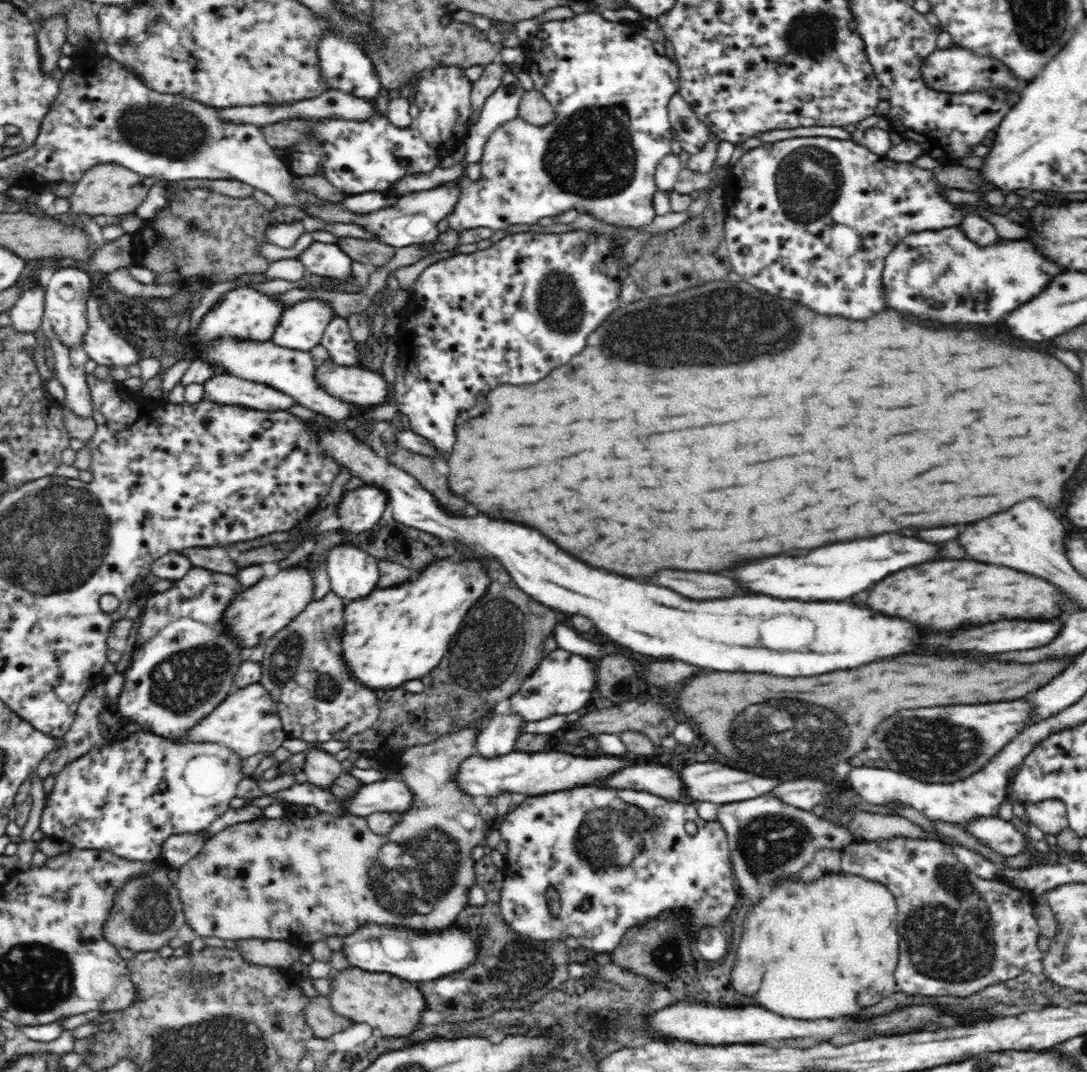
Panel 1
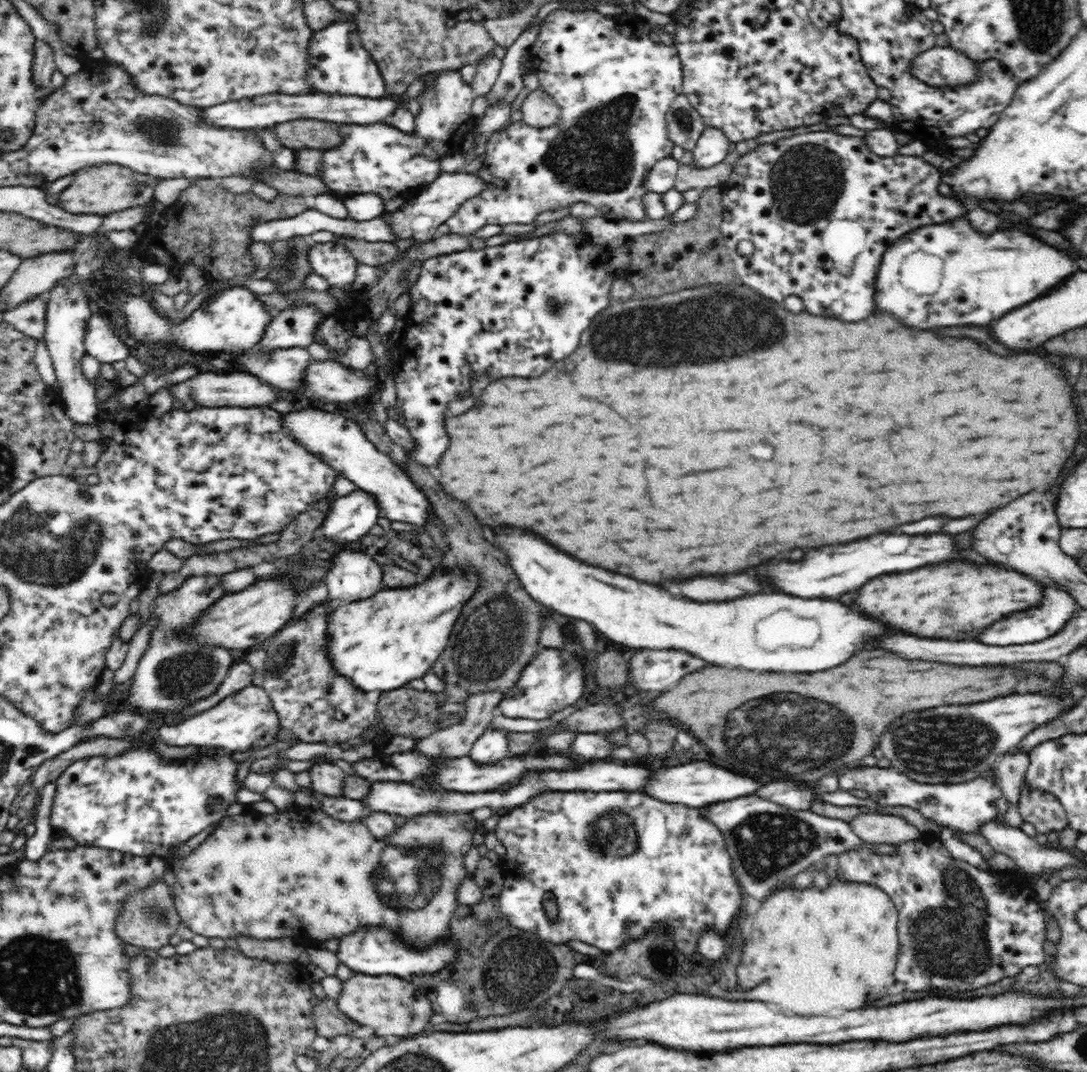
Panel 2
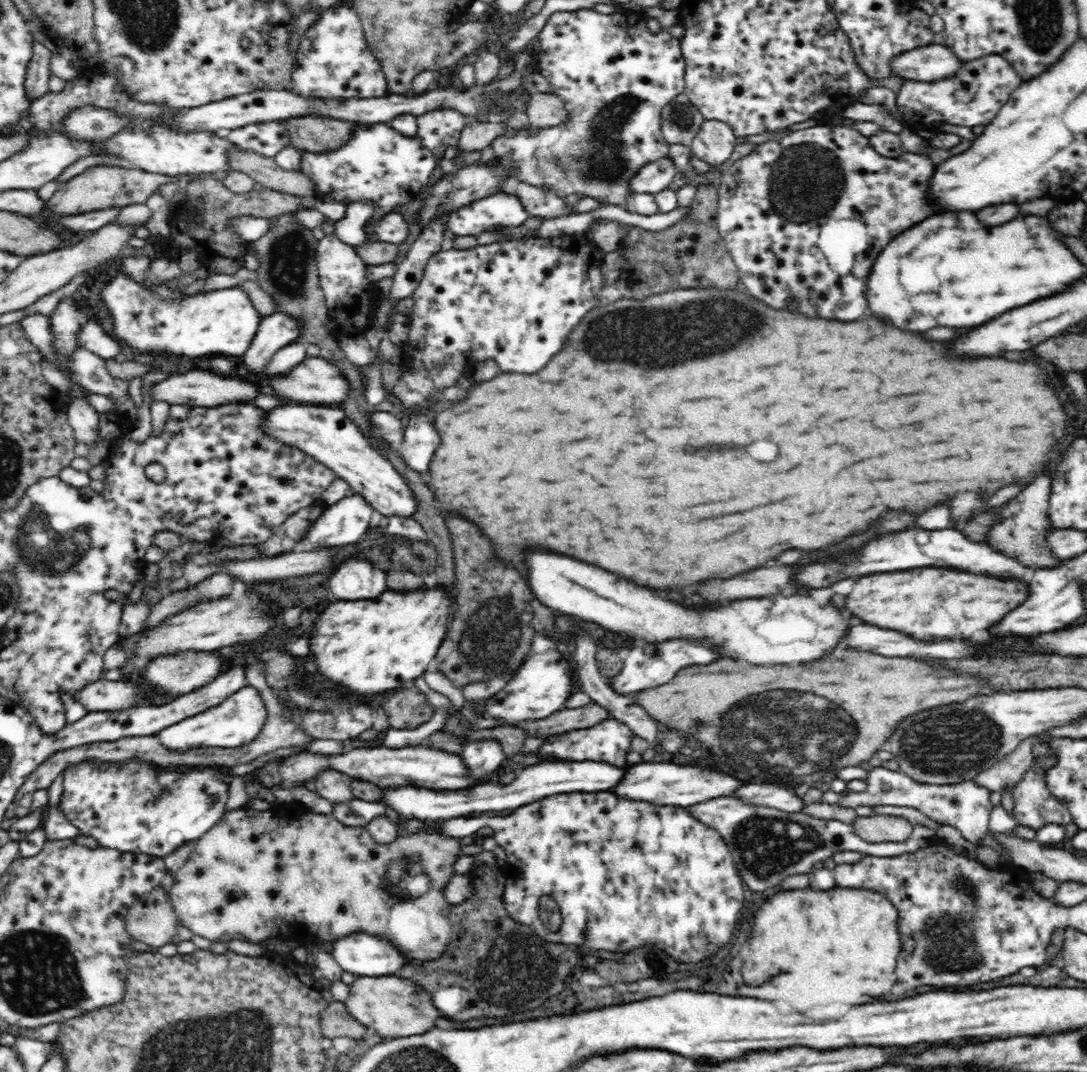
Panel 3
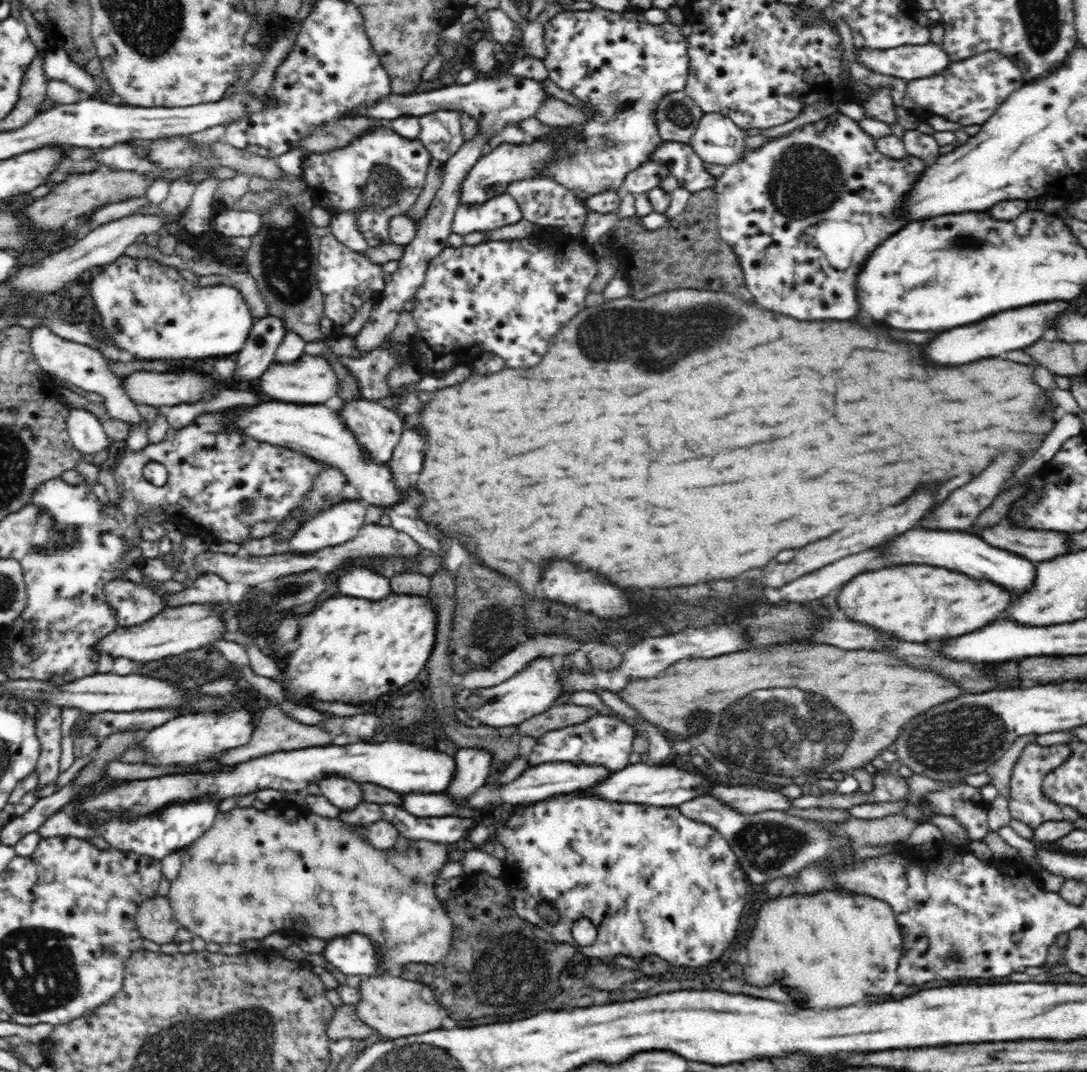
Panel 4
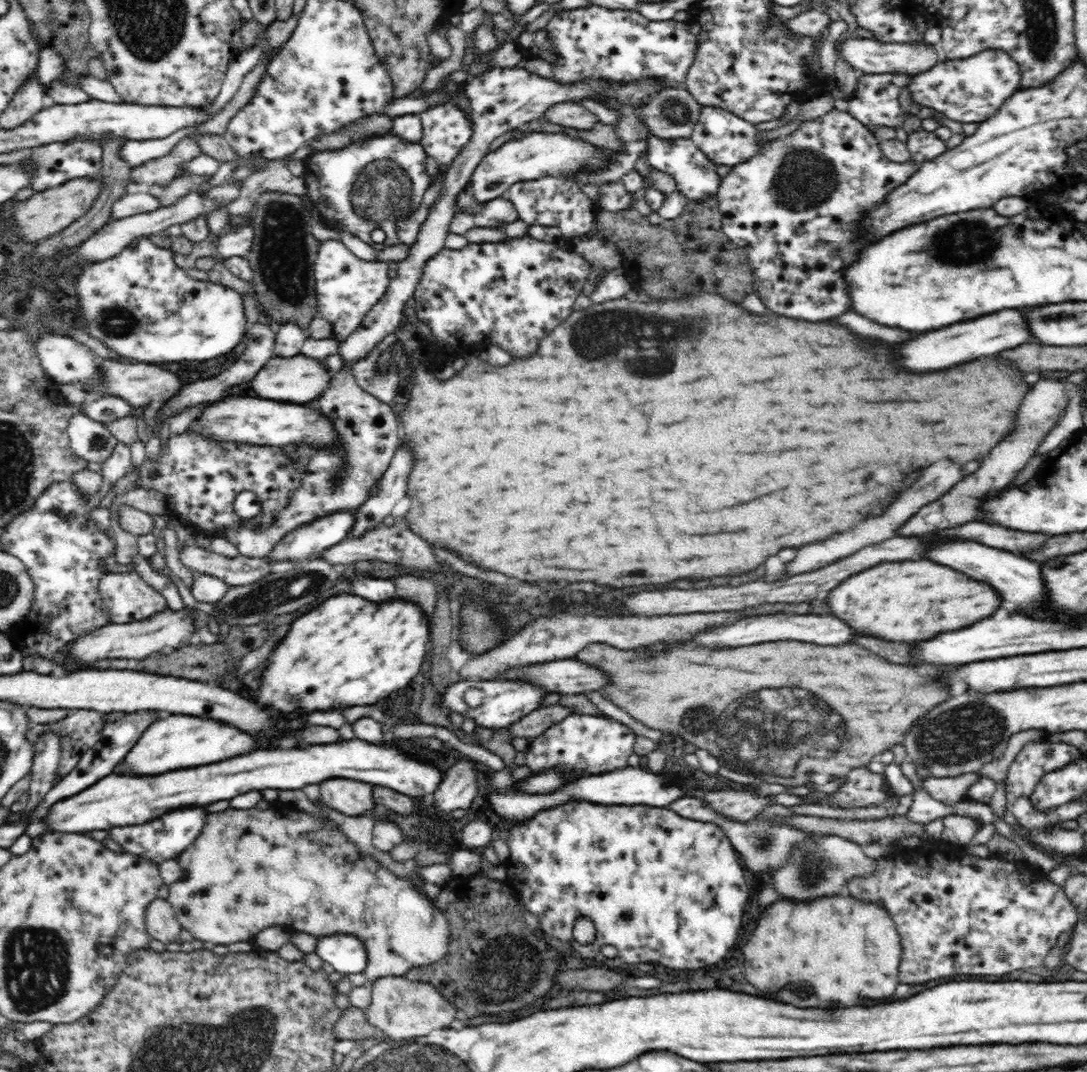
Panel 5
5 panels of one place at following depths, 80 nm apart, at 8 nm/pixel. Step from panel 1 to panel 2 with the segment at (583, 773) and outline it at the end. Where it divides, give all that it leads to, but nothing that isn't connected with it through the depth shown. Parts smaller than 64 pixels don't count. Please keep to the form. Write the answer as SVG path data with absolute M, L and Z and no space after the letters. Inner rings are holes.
M412 749L390 756L377 753L372 758L364 759L359 763L352 763L351 767L356 774L368 779L371 783L392 781L413 784L416 779L426 779L426 781L434 781L434 785L440 785L446 791L468 793L490 792L490 790L498 790L500 786L516 786L530 772L544 772L544 770L550 770L550 768L570 770L570 768L578 766L576 762L572 762L570 758L564 758L564 756L530 756L530 754L534 754L534 752L510 755L494 764L482 765L482 763L476 763L469 756L448 758L448 760L437 762L437 760L431 760L431 758L427 758L427 756Z

